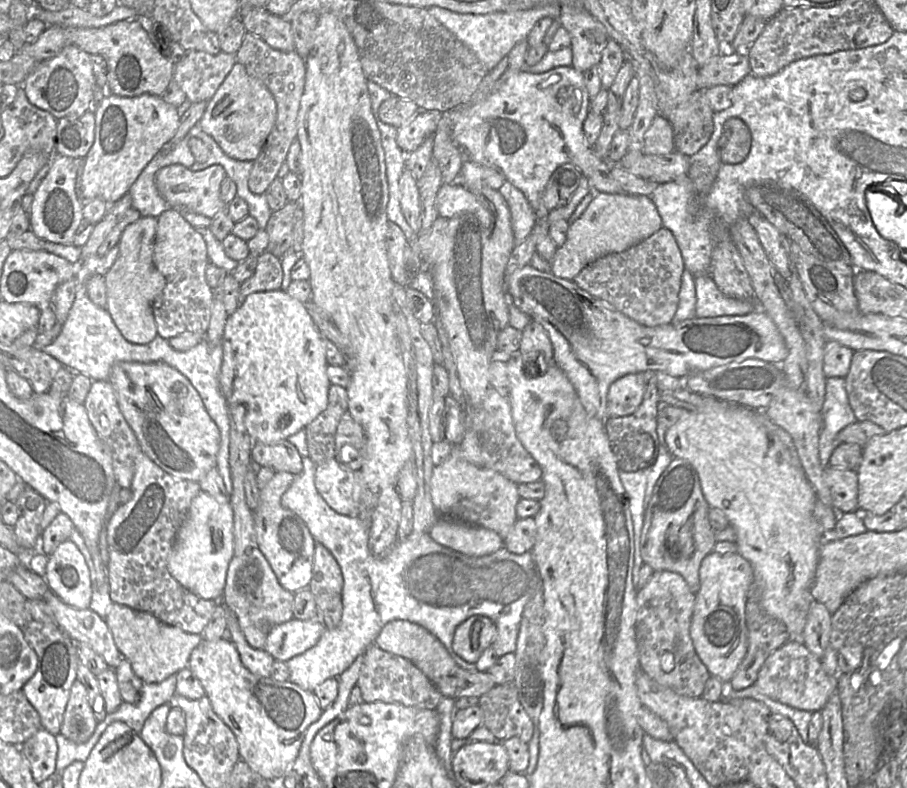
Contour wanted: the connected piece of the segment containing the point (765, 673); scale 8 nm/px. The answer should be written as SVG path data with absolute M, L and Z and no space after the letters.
M789 640L765 660L754 683L758 691L778 702L799 710L820 711L837 691L837 676L828 675L820 658L811 653L801 640Z

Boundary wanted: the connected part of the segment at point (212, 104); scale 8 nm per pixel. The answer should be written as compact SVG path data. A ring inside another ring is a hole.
M236 62L208 101L205 112L197 124L230 158L254 161L275 124L276 113L276 102L267 87L260 80L250 76L243 64Z

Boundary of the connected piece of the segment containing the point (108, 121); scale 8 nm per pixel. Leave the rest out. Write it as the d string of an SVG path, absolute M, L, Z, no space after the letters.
M107 92L93 112L94 142L84 157L80 195L83 201L102 199L113 204L129 192L146 165L174 137L181 117L177 107L165 102L161 96L148 93L125 97Z

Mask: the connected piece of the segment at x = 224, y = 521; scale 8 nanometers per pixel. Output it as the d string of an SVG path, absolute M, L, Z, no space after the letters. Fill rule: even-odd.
M204 491L193 498L177 532L169 554L167 568L171 576L183 587L205 600L222 600L229 563L234 554L234 513L228 503L220 503Z

